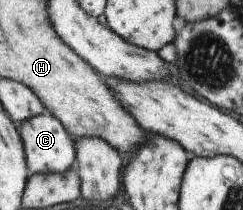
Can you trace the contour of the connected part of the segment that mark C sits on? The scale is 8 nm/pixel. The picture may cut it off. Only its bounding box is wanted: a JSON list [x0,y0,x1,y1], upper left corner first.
[18,115,76,174]

